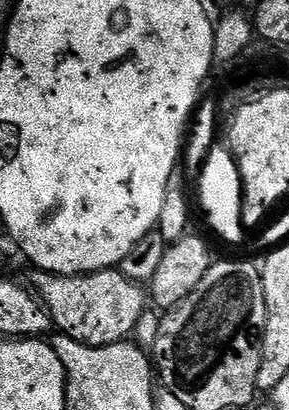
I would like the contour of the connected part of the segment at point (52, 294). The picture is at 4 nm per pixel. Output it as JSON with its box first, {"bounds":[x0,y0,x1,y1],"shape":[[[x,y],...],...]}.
{"bounds":[34,270,148,348],"shape":[[[120,270],[88,272],[80,276],[55,276],[49,272],[39,271],[34,284],[41,303],[50,315],[53,327],[63,336],[70,336],[76,342],[88,345],[89,348],[103,348],[109,344],[120,344],[142,320],[142,311],[148,308],[148,296],[143,285],[130,280]]]}

